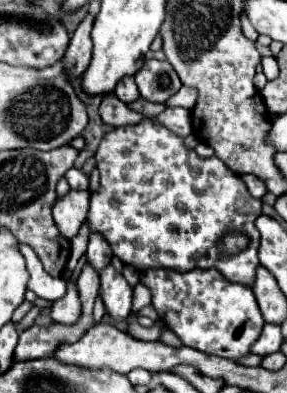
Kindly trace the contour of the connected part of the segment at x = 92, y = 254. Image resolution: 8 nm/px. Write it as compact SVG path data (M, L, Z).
M91 235L85 257L87 257L89 265L99 273L101 269L105 269L111 263L113 255L109 251L109 243L105 243L105 239L101 239L101 235Z

